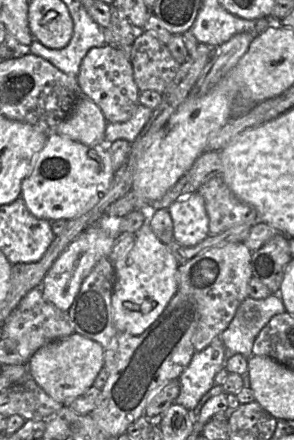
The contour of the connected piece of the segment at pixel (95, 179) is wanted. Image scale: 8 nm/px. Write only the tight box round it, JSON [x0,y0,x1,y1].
[21,134,115,220]

